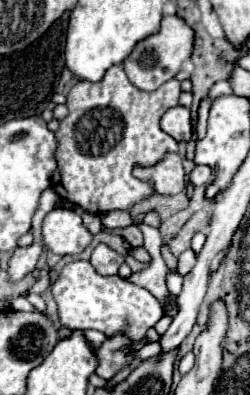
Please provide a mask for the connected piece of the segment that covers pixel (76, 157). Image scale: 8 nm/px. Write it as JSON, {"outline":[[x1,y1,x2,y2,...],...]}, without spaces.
{"outline":[[120,64,108,68,108,72,104,74,104,80,100,80,96,84,92,84,88,80,78,80,66,100,68,116,64,120,60,120,60,128,56,132,60,146,56,150,58,170,52,176,52,188,58,192,58,196,66,198,72,204,84,208,86,212,98,214,98,216,102,216,104,212,110,212,110,210,130,210,134,204,154,196,156,194,154,184,136,178,132,172,136,166,148,168,152,164,158,164,160,160,164,160,164,156,168,152,178,152,178,142,172,136,168,136,160,128,158,122,166,110,170,110,178,104,180,92,182,92,180,82,176,78,168,80,154,92,144,92,128,80,128,76]]}

